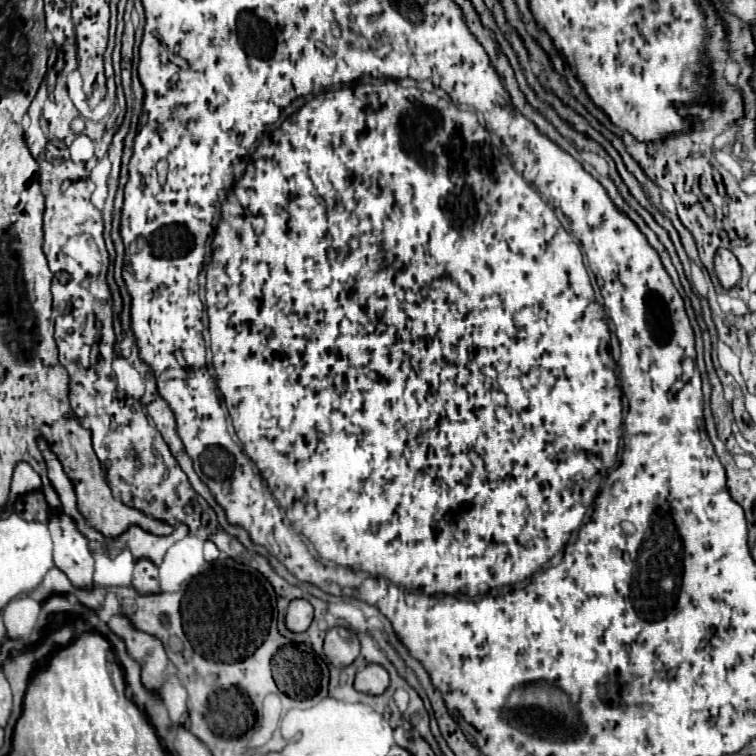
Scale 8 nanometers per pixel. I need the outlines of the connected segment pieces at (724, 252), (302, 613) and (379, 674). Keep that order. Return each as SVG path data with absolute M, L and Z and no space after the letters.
M718 249L716 257L714 257L714 267L716 267L718 281L720 281L720 285L724 289L730 289L730 287L734 287L740 281L738 259L728 249Z
M294 599L288 605L288 613L286 613L286 627L292 633L302 633L310 627L314 619L314 609L306 599Z
M366 665L356 673L354 689L368 695L382 695L390 683L390 677L382 665Z

